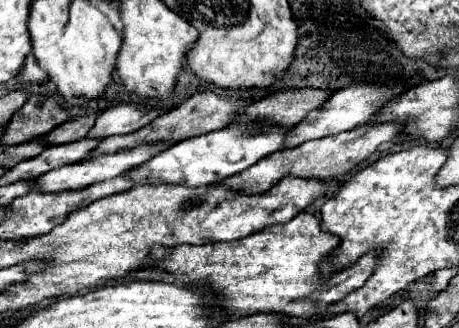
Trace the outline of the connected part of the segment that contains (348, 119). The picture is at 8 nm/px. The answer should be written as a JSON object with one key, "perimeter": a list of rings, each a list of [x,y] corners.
{"perimeter":[[[355,84],[355,86],[345,88],[345,90],[337,90],[329,96],[329,100],[325,100],[325,104],[321,108],[309,112],[309,116],[305,116],[305,120],[301,124],[297,124],[289,130],[289,146],[295,148],[297,144],[303,144],[305,140],[313,140],[313,138],[321,138],[321,136],[333,136],[337,132],[357,128],[357,126],[369,122],[373,118],[373,114],[391,100],[391,96],[393,94],[391,94],[389,86]]]}

